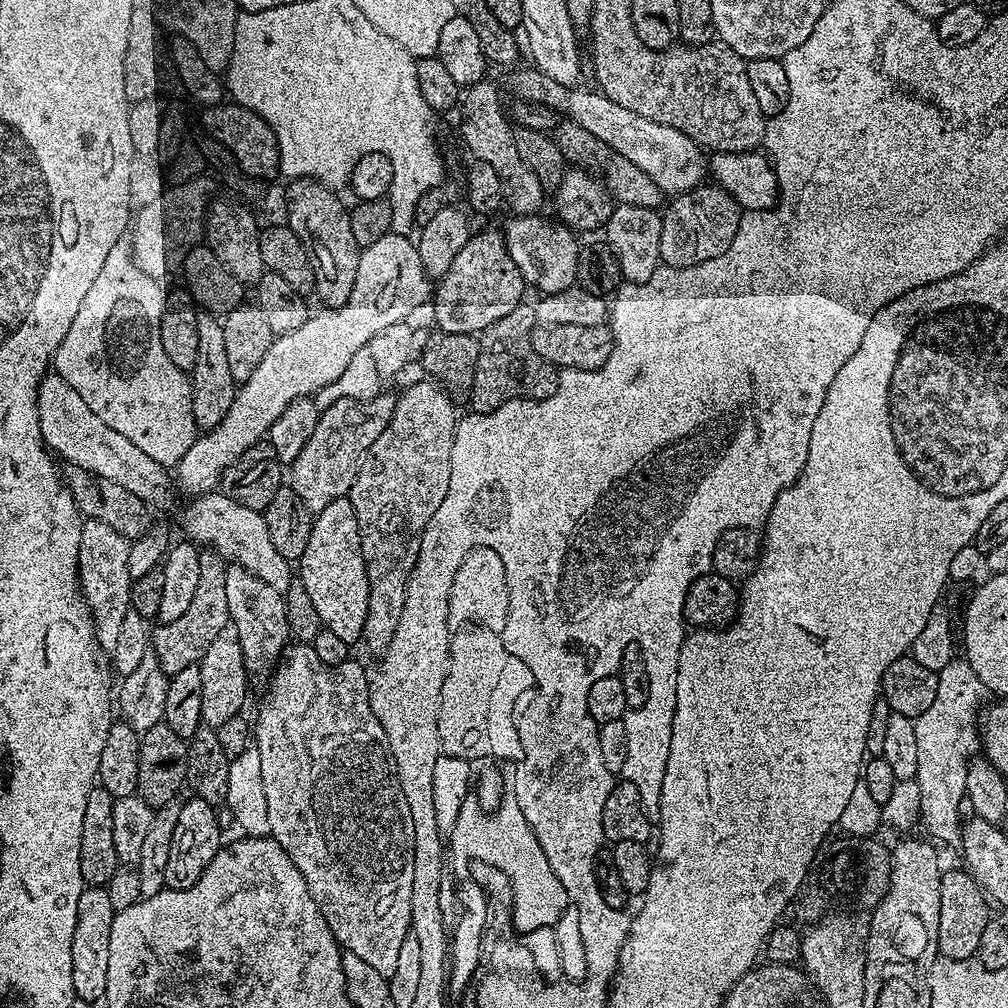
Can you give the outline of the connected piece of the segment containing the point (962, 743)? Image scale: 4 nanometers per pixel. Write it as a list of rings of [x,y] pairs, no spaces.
[[[954,656],[937,673],[938,689],[932,705],[914,718],[914,734],[917,737],[918,792],[921,795],[920,824],[933,841],[959,847],[962,816],[960,806],[965,801],[965,782],[968,773],[968,761],[979,749],[980,738],[976,719],[988,691],[974,672],[968,660]]]

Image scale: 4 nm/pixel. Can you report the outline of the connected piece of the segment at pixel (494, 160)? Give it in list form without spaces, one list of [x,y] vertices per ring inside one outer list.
[[[485,78],[477,82],[477,84],[467,85],[466,91],[462,96],[462,109],[464,108],[464,117],[460,120],[460,136],[462,139],[468,143],[468,148],[473,153],[471,154],[475,159],[481,160],[482,162],[490,162],[490,166],[494,166],[495,172],[498,174],[498,178],[502,178],[502,194],[504,195],[504,203],[506,205],[507,211],[512,211],[512,214],[516,216],[534,216],[541,211],[540,207],[544,204],[544,199],[546,199],[546,193],[542,182],[538,182],[538,174],[534,174],[534,170],[530,170],[530,166],[526,166],[526,162],[522,158],[522,154],[518,154],[518,146],[516,145],[516,134],[513,128],[513,125],[510,123],[508,125],[508,120],[504,117],[504,108],[500,105],[500,92],[495,88],[494,85],[490,82],[491,79]]]

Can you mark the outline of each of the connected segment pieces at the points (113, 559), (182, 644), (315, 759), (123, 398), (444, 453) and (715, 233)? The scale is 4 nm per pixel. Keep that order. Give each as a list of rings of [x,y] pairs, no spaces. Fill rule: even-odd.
[[[85,519],[82,523],[80,535],[80,549],[78,550],[78,570],[80,571],[80,594],[88,604],[88,611],[92,613],[92,624],[96,627],[96,640],[101,649],[111,650],[122,630],[122,620],[132,606],[132,581],[128,563],[130,562],[131,543],[114,526],[106,526],[106,522]]]
[[[211,550],[201,551],[198,558],[198,591],[190,602],[190,610],[182,614],[182,618],[174,618],[174,622],[157,623],[150,632],[150,652],[158,658],[162,670],[171,678],[178,670],[186,670],[186,666],[200,663],[200,659],[210,650],[210,642],[214,638],[225,635],[229,631],[230,621],[226,603],[226,570],[229,561]]]
[[[293,643],[285,651],[282,663],[271,673],[267,681],[268,693],[256,712],[254,720],[254,746],[260,755],[262,766],[262,786],[266,789],[266,812],[270,822],[270,835],[273,840],[280,843],[290,854],[294,866],[302,870],[306,878],[306,886],[310,886],[310,898],[318,902],[318,910],[322,910],[322,918],[326,918],[326,926],[334,934],[341,949],[350,954],[358,954],[362,962],[374,966],[378,974],[389,976],[394,974],[394,965],[398,963],[398,953],[402,942],[410,935],[412,930],[412,894],[414,880],[414,854],[416,853],[416,835],[414,826],[416,819],[412,816],[414,805],[406,802],[406,794],[400,785],[396,759],[390,750],[390,742],[386,738],[386,730],[374,718],[374,710],[370,706],[370,676],[364,673],[362,665],[356,658],[350,658],[338,666],[326,666],[318,654],[314,654],[311,644]]]
[[[131,243],[116,244],[114,250],[110,250],[110,254],[106,257],[106,262],[103,264],[98,278],[94,278],[94,283],[90,285],[90,291],[86,294],[86,298],[82,298],[74,323],[70,325],[70,331],[66,333],[66,338],[62,338],[62,346],[58,346],[54,357],[54,372],[67,384],[74,386],[74,390],[78,390],[82,402],[86,402],[86,406],[90,406],[90,410],[94,410],[94,414],[98,414],[98,418],[102,418],[102,422],[106,422],[106,426],[110,426],[110,430],[118,430],[118,434],[130,438],[130,442],[134,442],[134,446],[138,446],[138,450],[150,454],[150,458],[154,458],[154,462],[165,466],[176,466],[179,465],[182,454],[186,454],[186,450],[190,450],[190,446],[194,446],[194,442],[198,438],[198,429],[192,409],[192,385],[189,377],[181,368],[174,366],[174,362],[170,362],[170,358],[166,358],[166,350],[162,350],[160,323],[164,313],[166,288],[160,284],[163,283],[157,277],[146,275],[136,264],[134,248]]]
[[[423,379],[410,385],[404,393],[399,393],[396,409],[386,430],[374,438],[374,446],[370,446],[365,454],[358,478],[354,478],[354,486],[347,494],[358,518],[362,558],[366,562],[370,582],[370,606],[362,640],[377,650],[388,648],[394,638],[394,630],[398,630],[398,618],[402,618],[402,610],[406,606],[410,574],[418,562],[418,550],[424,541],[424,533],[428,531],[430,518],[434,518],[434,510],[442,506],[442,498],[446,498],[446,490],[450,486],[450,450],[454,450],[457,405],[439,383]]]
[[[701,186],[681,192],[662,212],[661,261],[669,268],[685,268],[704,264],[718,258],[734,242],[742,209],[738,201],[726,189],[719,186]]]

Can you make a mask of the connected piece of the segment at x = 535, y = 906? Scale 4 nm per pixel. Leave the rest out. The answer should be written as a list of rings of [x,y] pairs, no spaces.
[[[517,804],[506,806],[498,814],[491,816],[486,812],[486,826],[490,831],[505,834],[507,853],[501,858],[494,856],[492,861],[503,862],[508,868],[508,879],[515,881],[516,892],[511,896],[512,907],[510,918],[521,927],[524,934],[532,934],[537,930],[547,930],[560,924],[562,914],[568,909],[568,895],[558,882],[554,870],[550,870],[550,862],[546,862],[546,854],[542,854],[542,846],[538,838],[534,838],[534,830],[522,818],[522,810]]]

